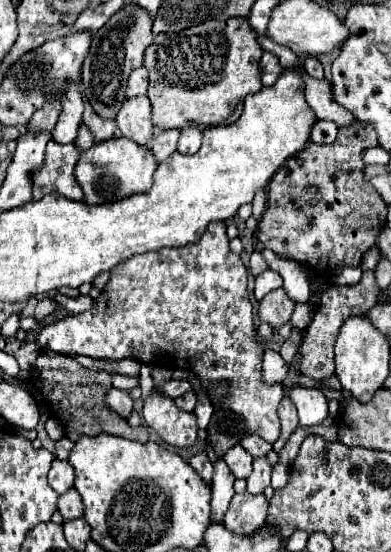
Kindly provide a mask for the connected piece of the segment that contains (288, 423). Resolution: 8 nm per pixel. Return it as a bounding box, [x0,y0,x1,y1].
[274,396,298,452]

